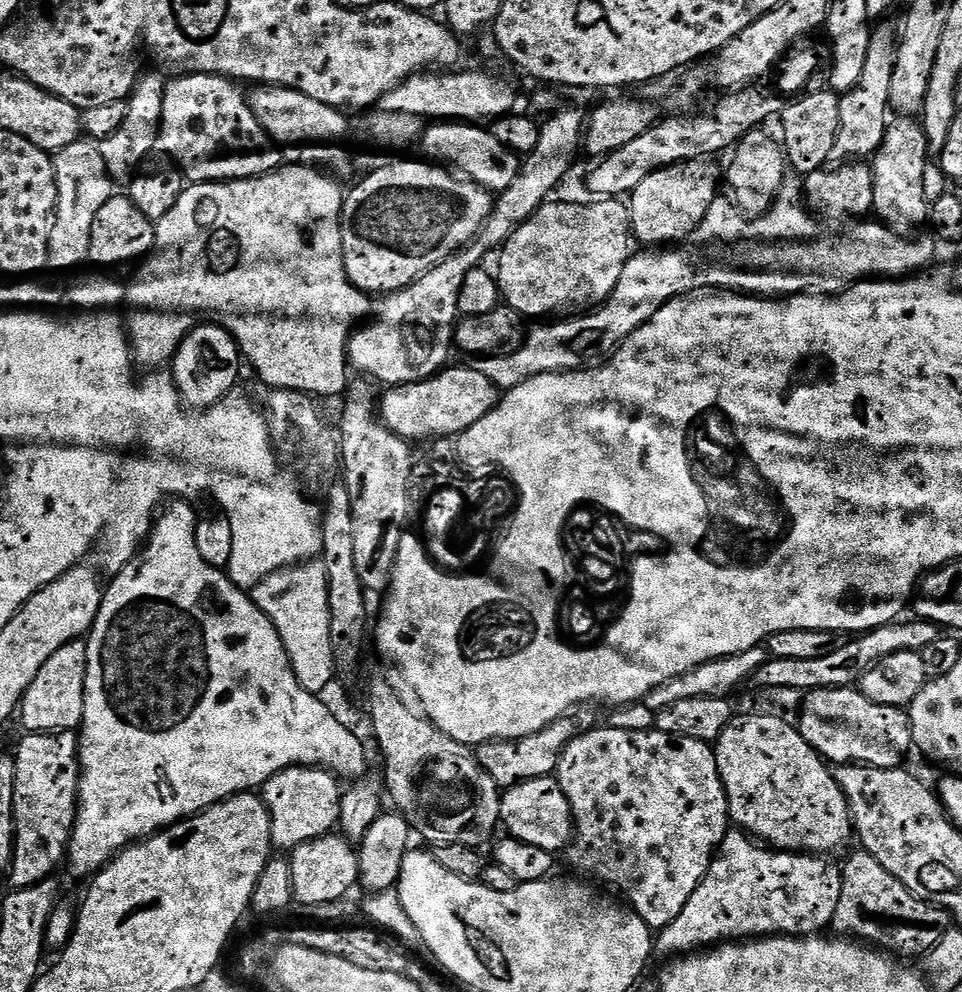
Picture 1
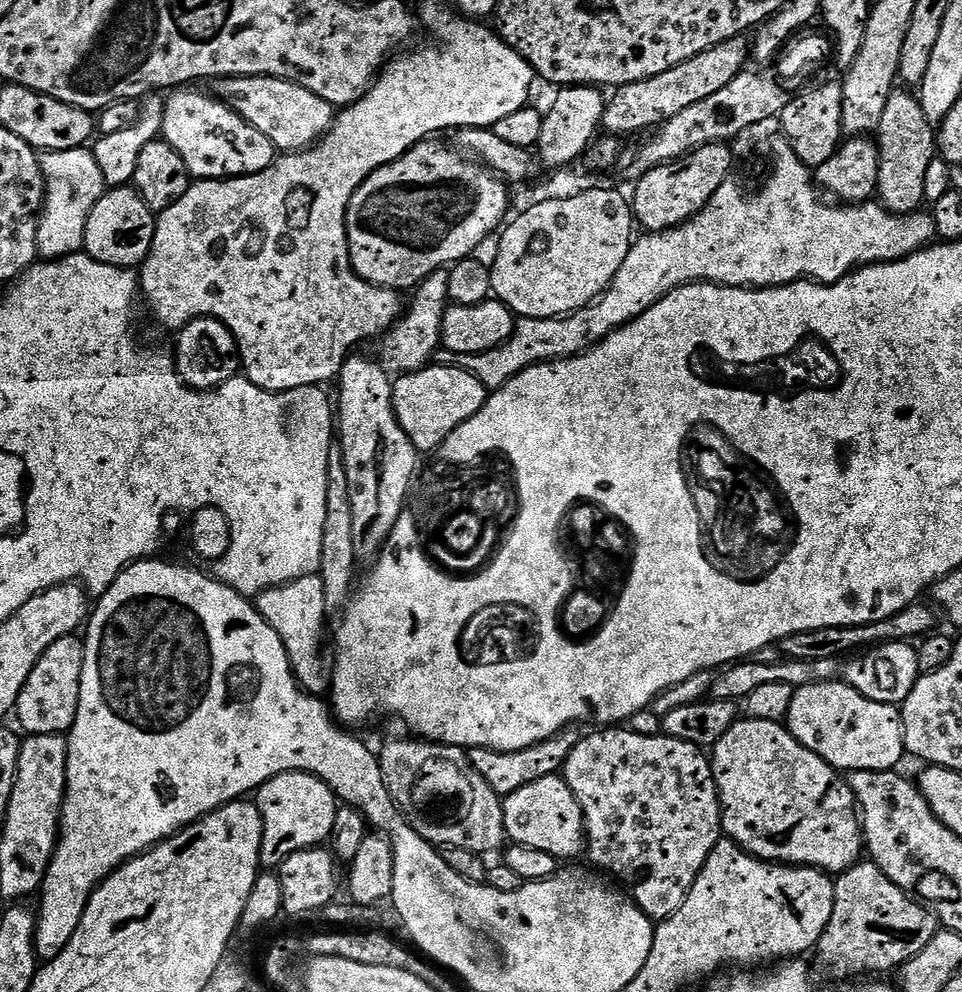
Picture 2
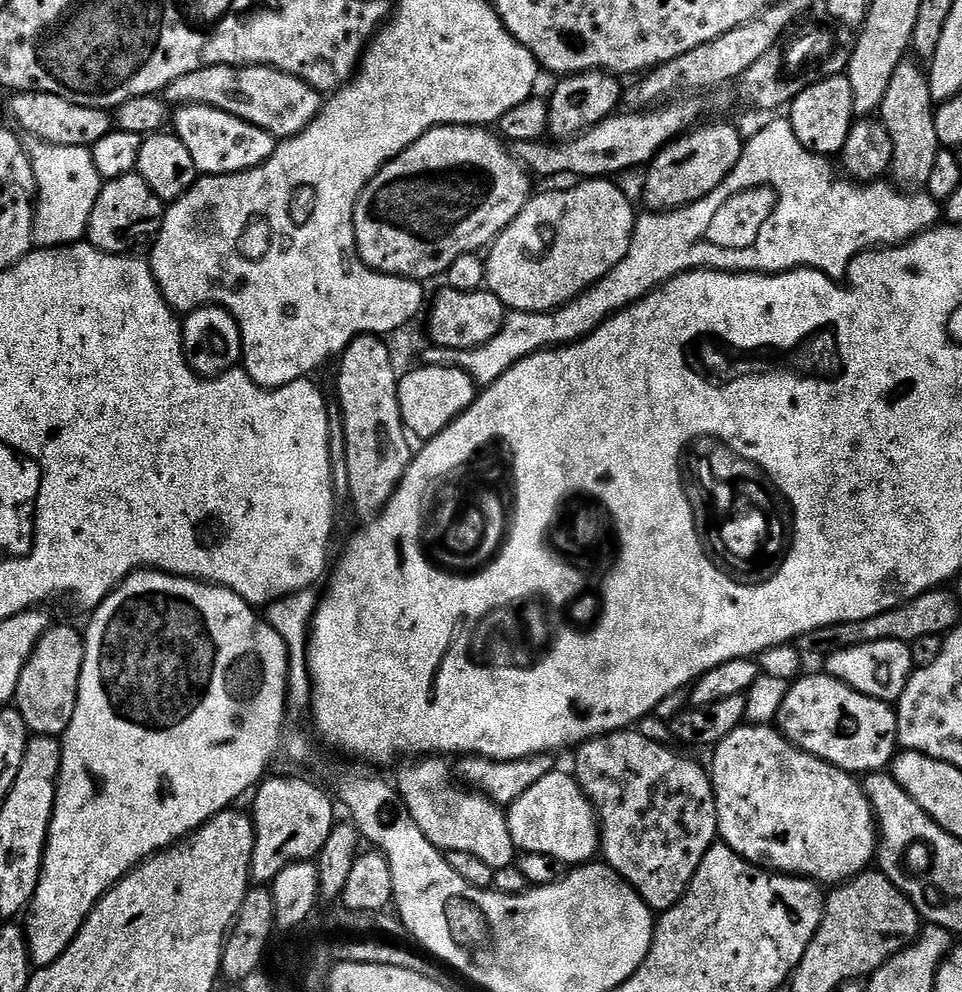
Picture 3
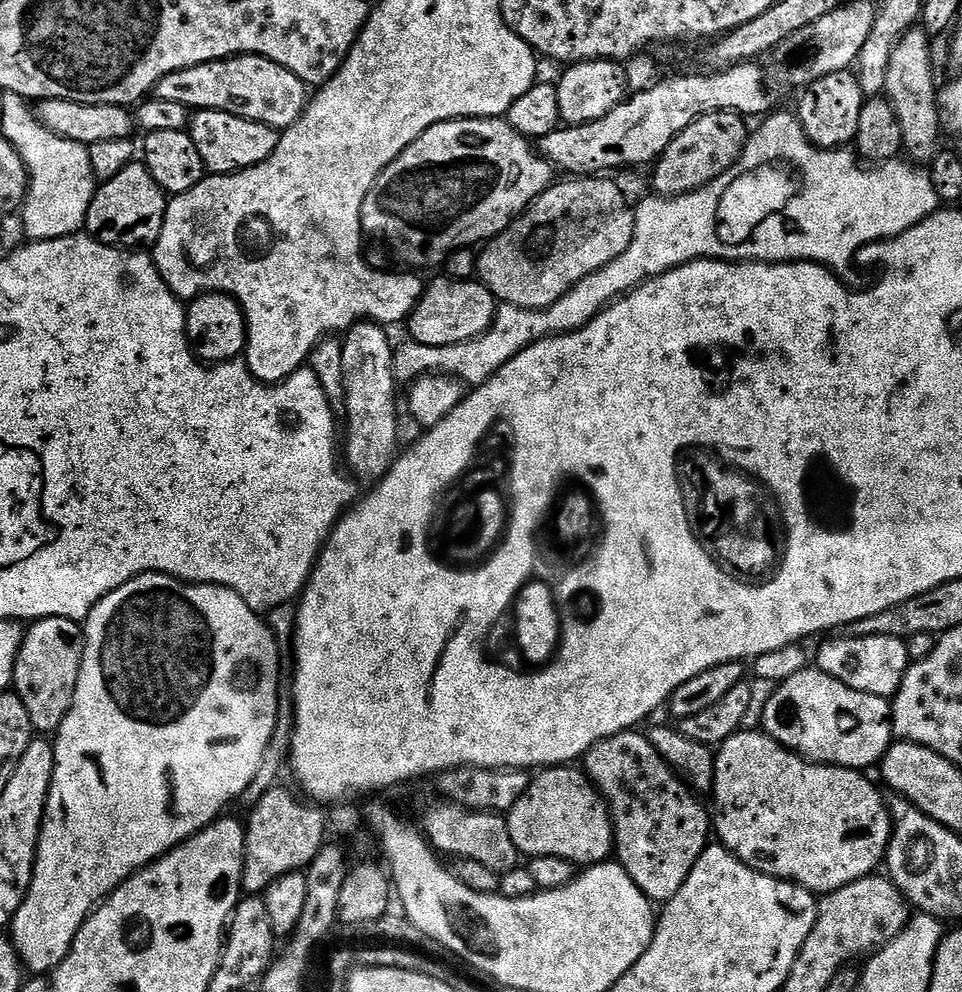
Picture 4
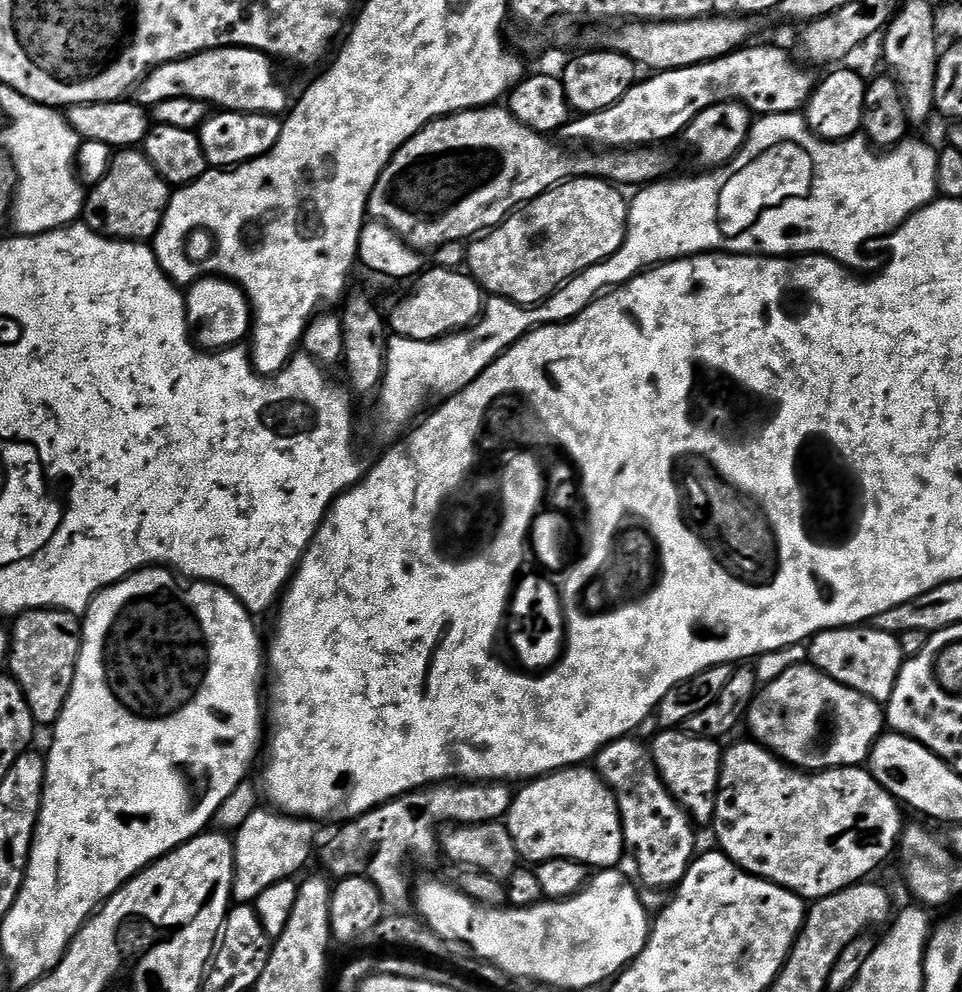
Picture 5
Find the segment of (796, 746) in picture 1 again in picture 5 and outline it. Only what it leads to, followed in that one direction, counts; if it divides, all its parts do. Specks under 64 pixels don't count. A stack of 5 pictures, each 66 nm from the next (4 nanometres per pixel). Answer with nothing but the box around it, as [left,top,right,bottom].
[711,738,906,902]

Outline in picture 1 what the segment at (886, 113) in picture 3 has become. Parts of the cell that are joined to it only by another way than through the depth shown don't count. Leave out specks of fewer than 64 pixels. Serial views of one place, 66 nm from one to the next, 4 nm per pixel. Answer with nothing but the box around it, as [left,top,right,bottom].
[870,115,930,237]

